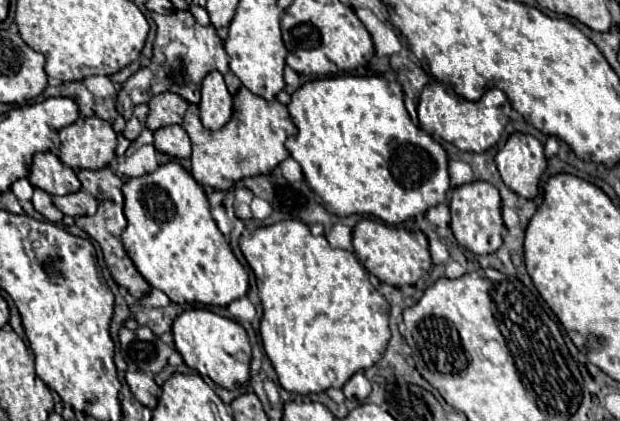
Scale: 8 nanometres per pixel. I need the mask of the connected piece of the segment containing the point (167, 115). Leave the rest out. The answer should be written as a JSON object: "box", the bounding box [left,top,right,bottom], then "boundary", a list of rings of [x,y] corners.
{"box":[146,91,188,131],"boundary":[[[170,91],[152,97],[148,105],[150,105],[150,113],[146,119],[146,127],[150,131],[156,131],[166,125],[174,125],[174,123],[180,125],[184,111],[188,107],[188,103],[180,95],[170,93]]]}

